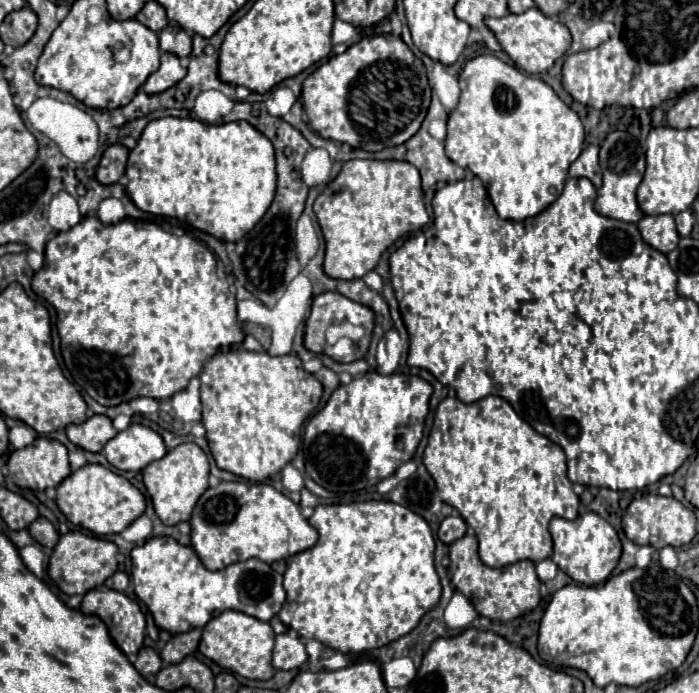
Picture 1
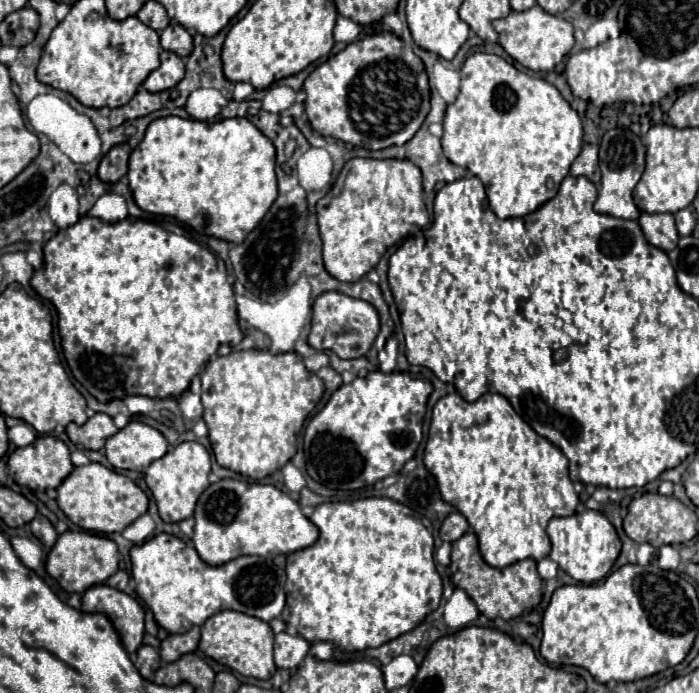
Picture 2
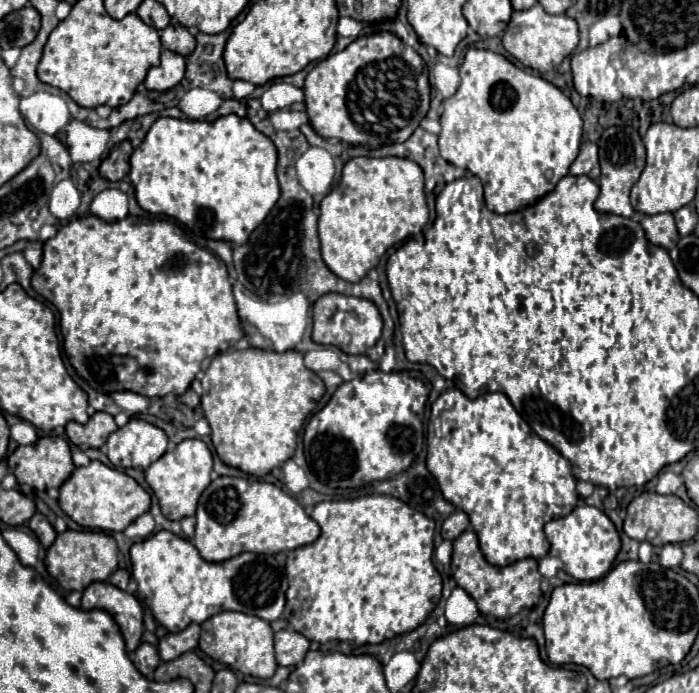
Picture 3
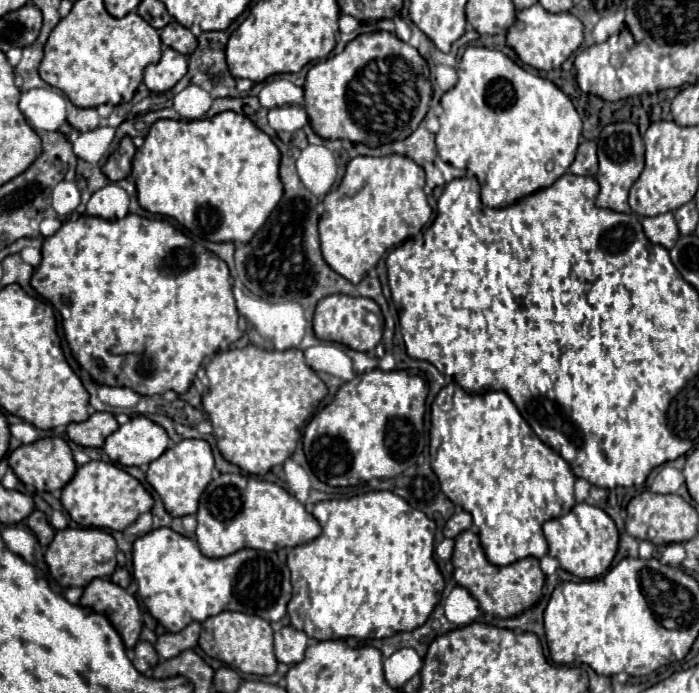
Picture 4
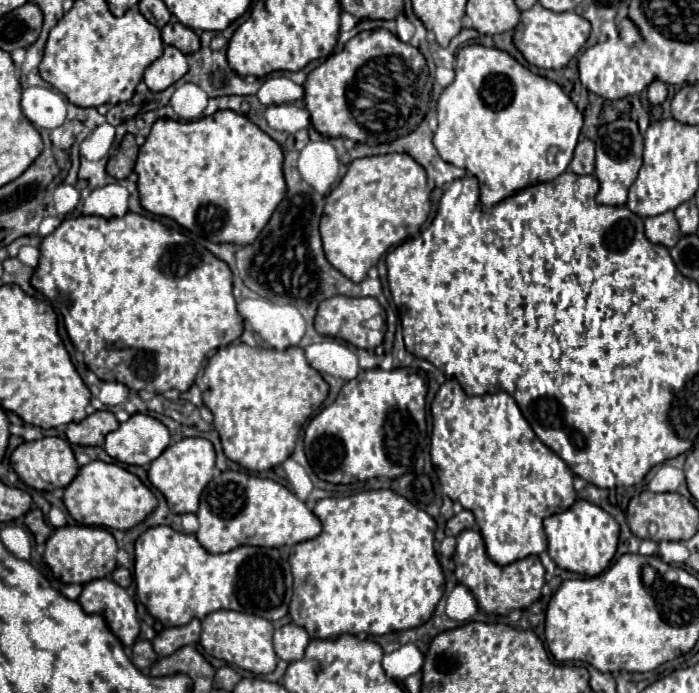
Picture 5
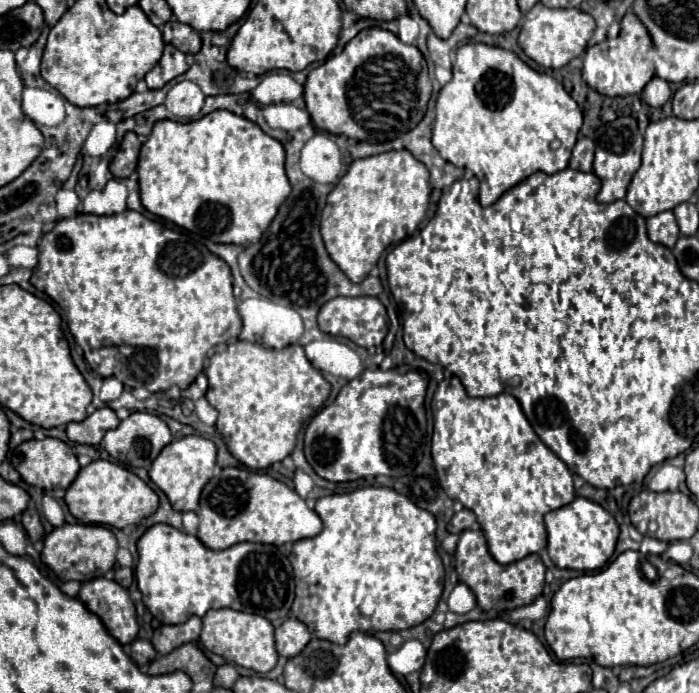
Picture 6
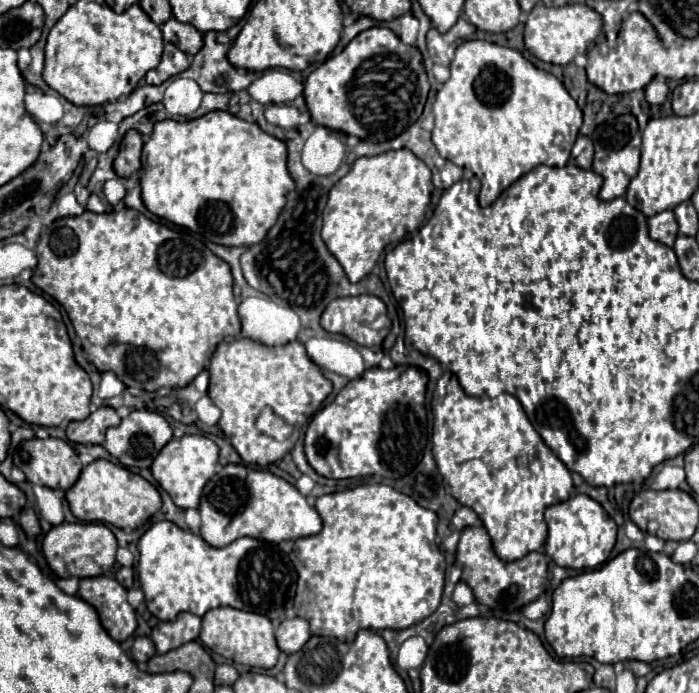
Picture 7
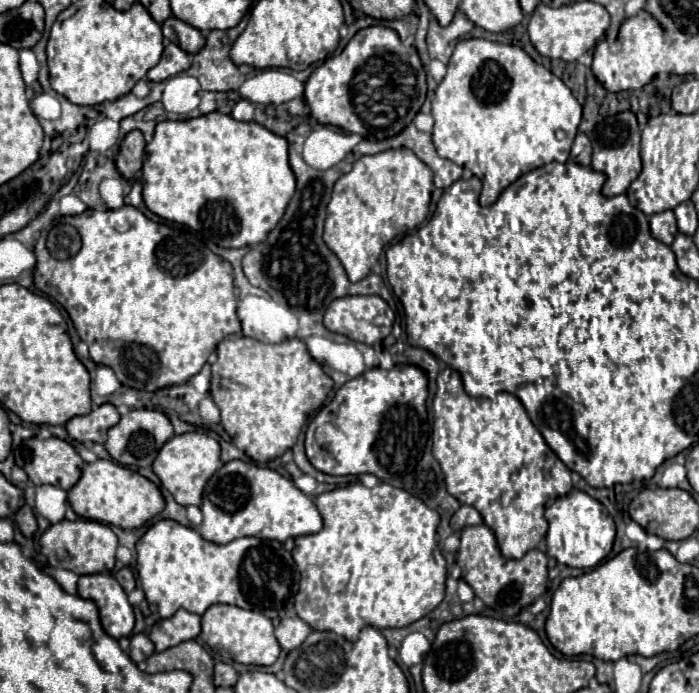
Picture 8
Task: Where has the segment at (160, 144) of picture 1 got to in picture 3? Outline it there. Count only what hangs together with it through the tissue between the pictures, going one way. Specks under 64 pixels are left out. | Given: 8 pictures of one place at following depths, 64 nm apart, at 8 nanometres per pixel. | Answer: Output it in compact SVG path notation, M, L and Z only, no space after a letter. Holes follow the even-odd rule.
M236 114L220 116L214 122L158 118L148 130L144 142L134 150L128 176L136 190L136 200L146 212L176 218L192 232L208 236L210 240L244 244L280 198L276 160L276 146L268 136L258 132L248 118Z

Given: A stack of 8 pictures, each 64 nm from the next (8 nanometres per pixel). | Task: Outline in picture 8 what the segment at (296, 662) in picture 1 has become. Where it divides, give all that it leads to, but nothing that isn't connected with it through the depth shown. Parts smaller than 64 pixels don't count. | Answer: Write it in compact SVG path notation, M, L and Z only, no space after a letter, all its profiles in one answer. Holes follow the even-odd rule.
M290 616L290 618L280 620L274 634L278 638L278 644L284 650L294 650L308 638L310 632L312 632L312 628L304 620L300 620L298 616Z

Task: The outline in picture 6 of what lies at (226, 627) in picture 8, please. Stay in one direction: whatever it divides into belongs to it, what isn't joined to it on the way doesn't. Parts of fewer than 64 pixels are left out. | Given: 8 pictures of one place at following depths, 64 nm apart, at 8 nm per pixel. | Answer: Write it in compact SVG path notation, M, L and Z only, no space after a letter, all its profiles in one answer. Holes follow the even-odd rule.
M232 608L208 610L202 618L200 642L206 650L224 656L230 664L238 664L250 668L254 672L270 672L278 662L278 652L274 646L274 626L260 614L238 612Z

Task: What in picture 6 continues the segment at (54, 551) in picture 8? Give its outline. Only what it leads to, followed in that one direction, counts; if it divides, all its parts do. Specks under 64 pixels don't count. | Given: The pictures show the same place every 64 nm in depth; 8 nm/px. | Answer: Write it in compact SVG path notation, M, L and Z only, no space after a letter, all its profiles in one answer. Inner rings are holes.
M62 524L54 528L42 548L42 560L52 568L52 572L62 580L92 580L106 576L116 564L116 550L118 542L116 536L106 528L106 526L96 526L96 524Z

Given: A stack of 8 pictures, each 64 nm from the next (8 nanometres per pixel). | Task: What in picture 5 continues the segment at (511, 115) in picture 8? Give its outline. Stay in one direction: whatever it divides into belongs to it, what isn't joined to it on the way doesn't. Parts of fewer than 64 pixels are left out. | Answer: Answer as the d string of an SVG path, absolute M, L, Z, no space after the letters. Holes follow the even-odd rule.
M470 44L470 46L464 46L458 54L456 54L456 78L450 86L446 86L440 94L440 100L438 100L438 130L434 132L434 146L438 150L438 154L442 156L442 160L458 166L458 168L466 168L467 174L478 178L480 182L480 202L484 206L494 206L498 204L500 200L516 194L518 190L534 184L534 182L548 182L548 180L554 180L556 176L560 176L562 172L566 172L570 160L572 160L572 154L574 154L574 148L576 148L576 142L578 142L578 136L580 136L580 130L582 130L582 114L578 112L576 104L564 94L564 90L550 78L544 78L544 76L538 76L534 72L530 72L526 66L522 66L518 60L514 60L508 52L504 50L498 50L498 48L486 48L482 44Z

